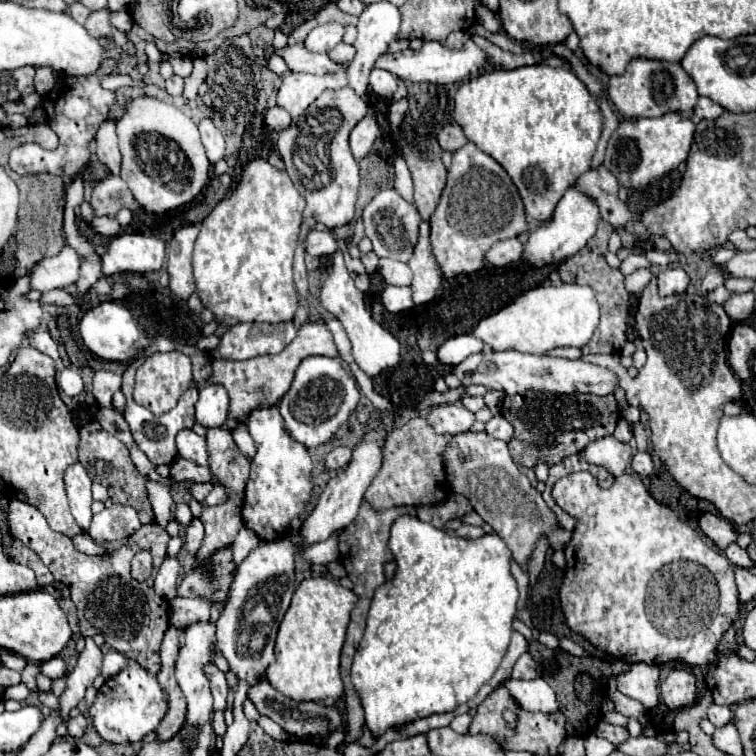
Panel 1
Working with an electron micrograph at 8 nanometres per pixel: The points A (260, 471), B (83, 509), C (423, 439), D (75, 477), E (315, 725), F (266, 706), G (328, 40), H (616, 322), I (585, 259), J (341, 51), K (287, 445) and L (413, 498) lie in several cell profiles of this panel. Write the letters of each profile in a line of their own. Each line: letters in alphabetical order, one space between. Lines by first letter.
A K
B D
C L
E F
G
H I
J

